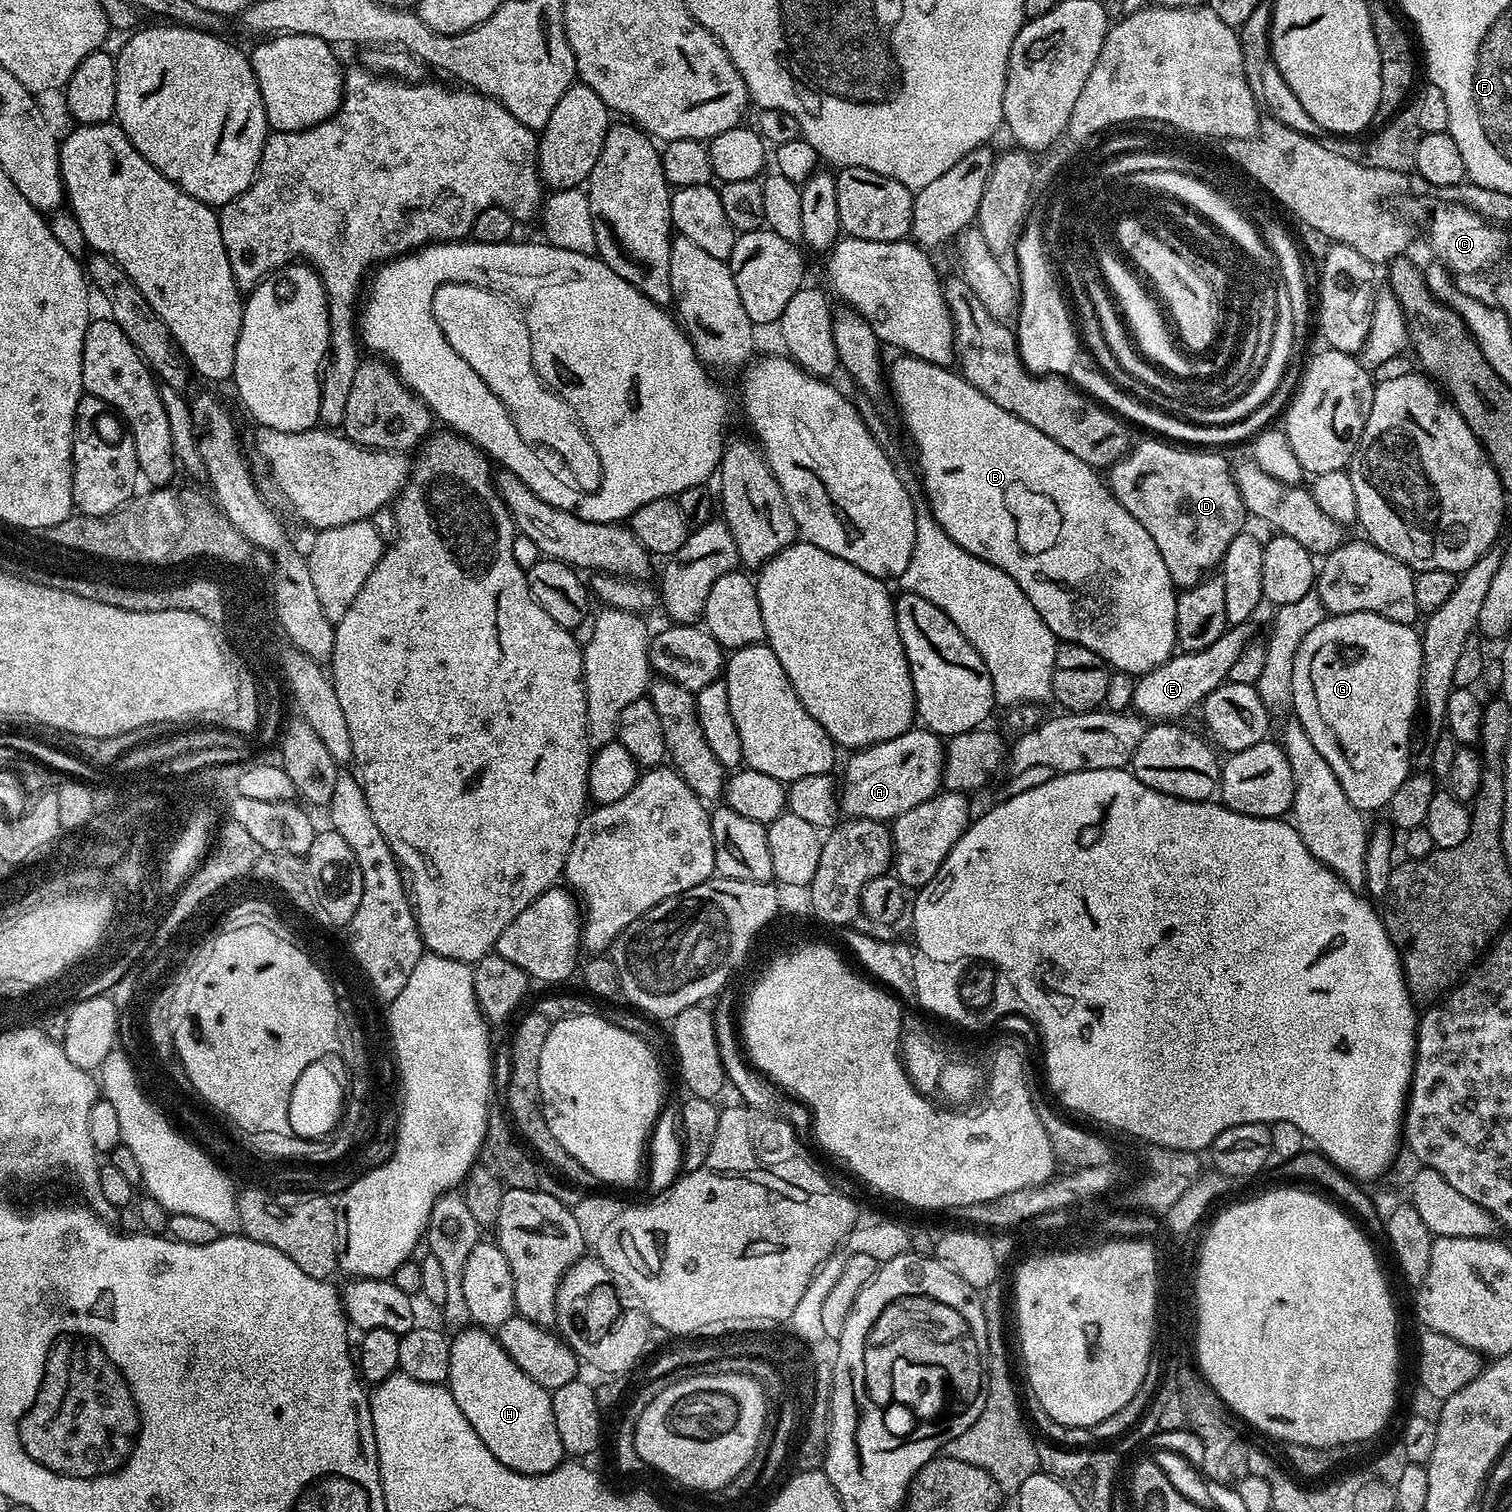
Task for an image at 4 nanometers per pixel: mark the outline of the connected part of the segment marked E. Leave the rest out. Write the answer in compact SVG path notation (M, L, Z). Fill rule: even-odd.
M1251 623L1234 624L1228 627L1218 638L1218 642L1206 646L1206 650L1180 652L1173 655L1165 664L1159 664L1154 670L1143 673L1135 681L1131 707L1139 715L1152 722L1174 722L1187 714L1192 707L1203 705L1205 698L1212 691L1225 683L1230 666L1234 666L1238 654L1253 639Z

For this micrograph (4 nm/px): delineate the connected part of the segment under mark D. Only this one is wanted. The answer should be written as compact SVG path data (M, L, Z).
M1160 438L1155 439L1144 440L1137 448L1136 445L1129 447L1111 465L1106 483L1116 495L1117 502L1126 506L1126 510L1130 510L1130 514L1134 514L1134 518L1146 526L1146 534L1154 538L1154 546L1158 546L1158 554L1162 554L1162 562L1166 562L1166 570L1170 570L1172 583L1183 590L1205 579L1224 559L1226 546L1234 542L1239 532L1245 531L1246 513L1233 469L1230 464L1228 468L1226 457L1216 453L1219 451L1197 450L1192 446L1177 446Z

